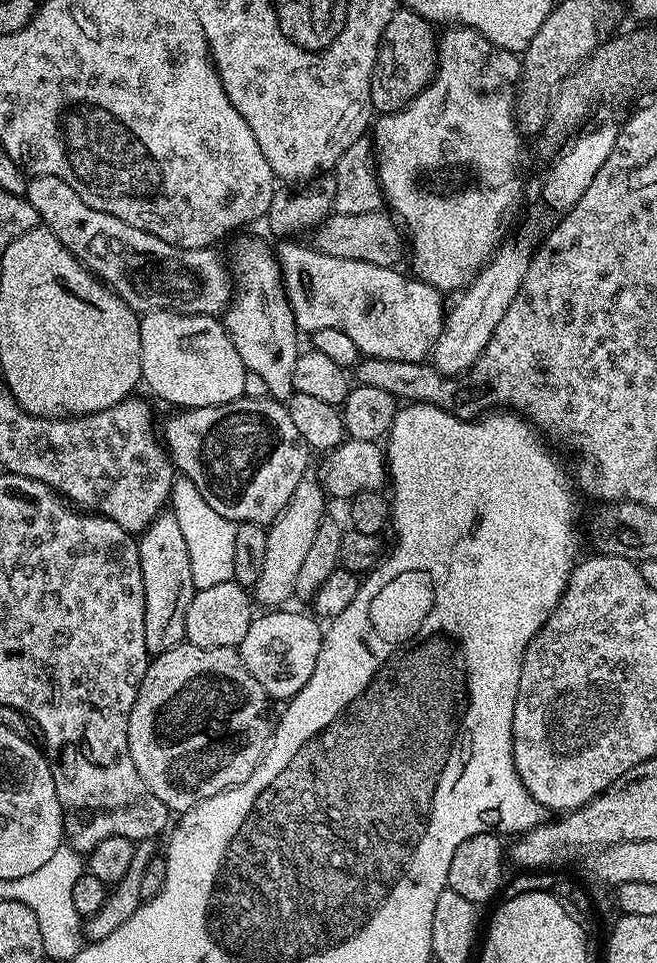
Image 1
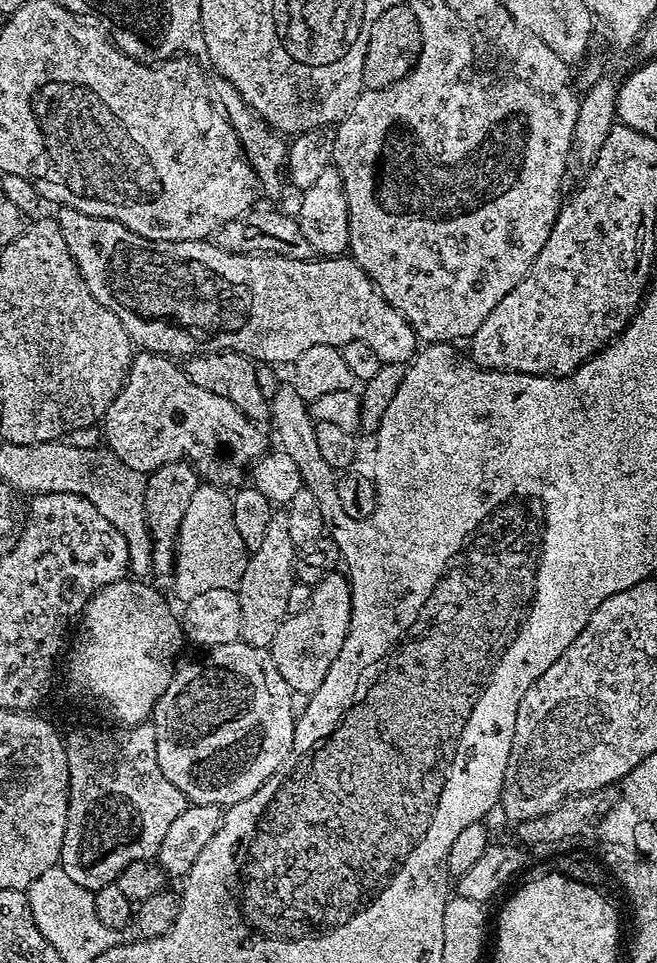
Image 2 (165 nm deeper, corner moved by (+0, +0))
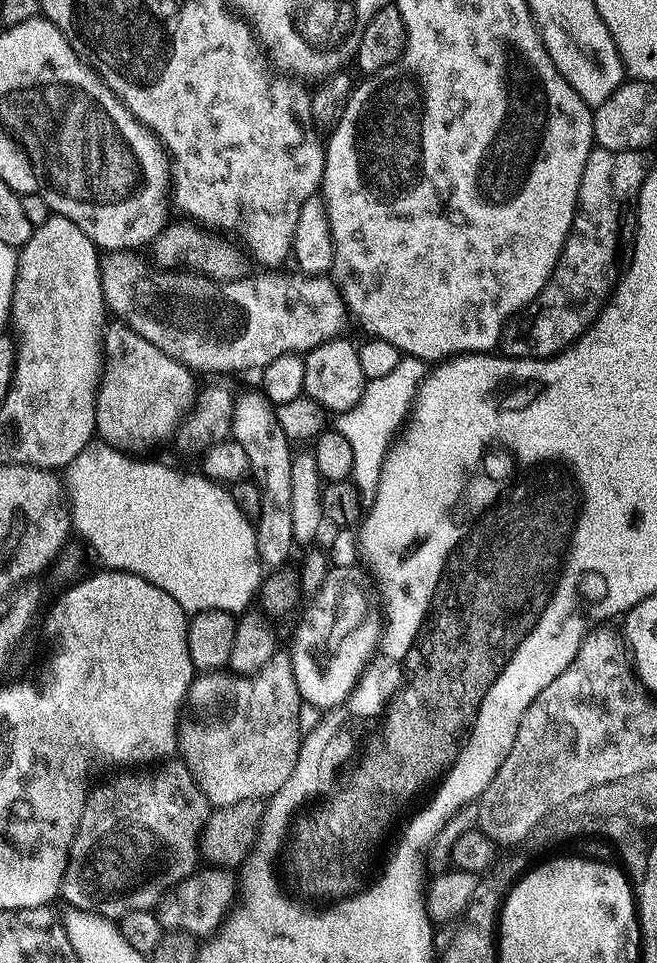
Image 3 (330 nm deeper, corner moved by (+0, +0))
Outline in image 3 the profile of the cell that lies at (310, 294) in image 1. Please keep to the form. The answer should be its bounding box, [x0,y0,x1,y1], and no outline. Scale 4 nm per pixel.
[100,251,346,372]

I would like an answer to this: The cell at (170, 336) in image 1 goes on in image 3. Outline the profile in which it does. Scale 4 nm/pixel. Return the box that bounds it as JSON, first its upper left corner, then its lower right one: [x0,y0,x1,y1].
[230,391,294,569]

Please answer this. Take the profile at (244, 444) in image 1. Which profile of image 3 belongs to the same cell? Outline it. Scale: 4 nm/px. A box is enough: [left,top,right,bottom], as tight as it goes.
[96,319,196,446]

